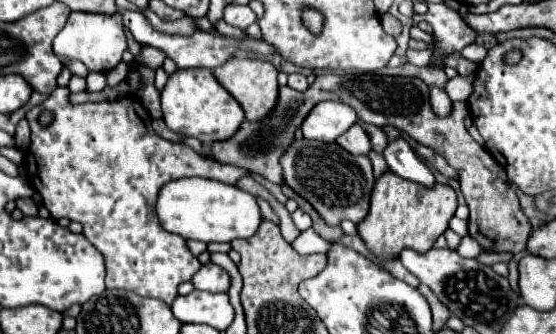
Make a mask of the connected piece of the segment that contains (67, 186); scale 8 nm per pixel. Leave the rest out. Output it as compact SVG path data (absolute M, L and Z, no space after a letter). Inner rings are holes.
M56 87L44 103L32 107L26 113L26 119L32 129L32 143L26 153L28 179L32 181L34 189L42 195L44 207L48 207L54 219L66 217L82 223L84 237L106 259L106 289L126 289L140 297L154 297L172 305L174 297L178 295L176 287L182 281L192 279L192 275L200 269L200 261L188 251L186 239L168 233L158 225L154 205L160 187L168 181L182 177L210 177L234 185L248 171L234 165L218 163L210 157L204 159L184 143L172 143L158 137L150 125L152 117L136 97L126 97L122 101L74 105L70 103L68 87ZM44 109L50 109L54 113L54 121L50 127L42 127L38 123L38 115ZM62 155L78 155L78 157L72 157L62 165ZM106 155L126 155L126 167L122 163L110 161Z

